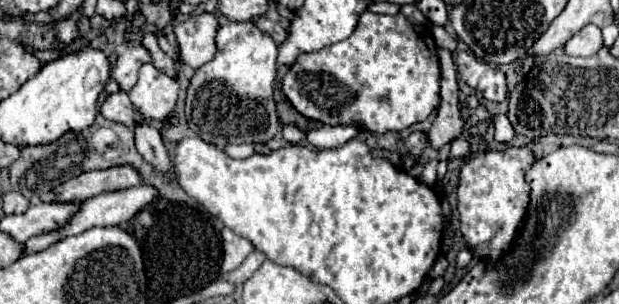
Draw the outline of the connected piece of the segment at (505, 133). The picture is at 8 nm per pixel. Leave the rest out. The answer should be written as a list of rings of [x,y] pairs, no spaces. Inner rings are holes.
[[[502,113],[494,115],[494,129],[496,129],[494,139],[498,143],[510,143],[514,139],[514,129],[512,129],[510,121],[506,119],[506,115],[502,115]]]

